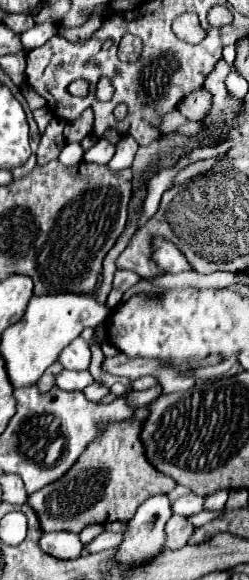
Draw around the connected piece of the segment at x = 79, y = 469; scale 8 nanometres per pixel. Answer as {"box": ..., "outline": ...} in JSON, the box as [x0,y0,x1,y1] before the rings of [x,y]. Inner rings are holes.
{"box":[29,421,175,533],"outline":[[[119,421],[105,427],[103,435],[83,451],[75,467],[63,475],[63,479],[43,487],[35,495],[29,495],[29,507],[37,513],[43,531],[71,531],[81,533],[89,523],[107,521],[129,521],[137,507],[153,495],[169,493],[175,489],[175,481],[161,471],[157,471],[143,455],[143,445],[139,443],[141,423]]]}

